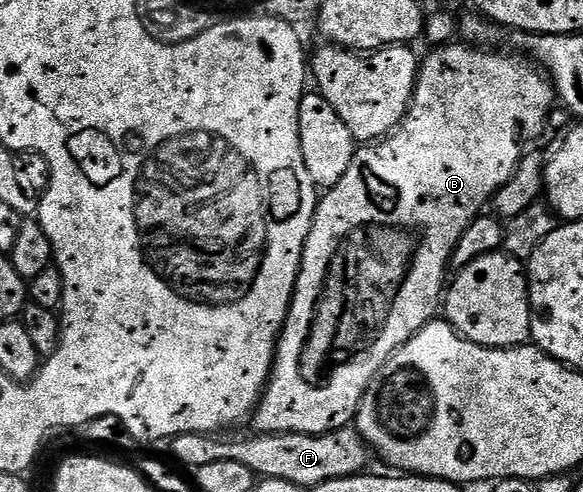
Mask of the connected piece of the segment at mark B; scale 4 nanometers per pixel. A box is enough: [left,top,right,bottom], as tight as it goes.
[251,44,555,435]

